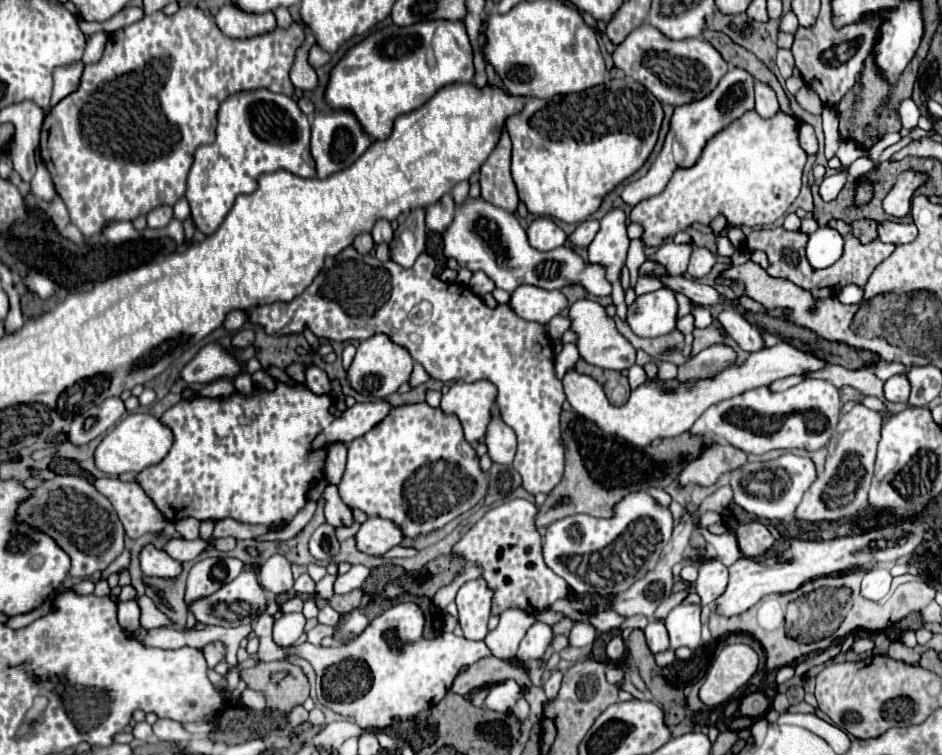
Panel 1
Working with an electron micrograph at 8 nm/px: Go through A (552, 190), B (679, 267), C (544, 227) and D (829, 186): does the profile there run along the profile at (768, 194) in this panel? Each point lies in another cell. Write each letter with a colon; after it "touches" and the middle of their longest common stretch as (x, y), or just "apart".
A: apart
B: touches (663, 243)
C: apart
D: apart

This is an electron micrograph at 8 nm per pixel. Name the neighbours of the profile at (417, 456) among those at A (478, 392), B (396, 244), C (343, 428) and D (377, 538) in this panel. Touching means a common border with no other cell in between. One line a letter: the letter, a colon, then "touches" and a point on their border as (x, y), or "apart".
A: touches (460, 425)
B: apart
C: touches (373, 427)
D: touches (392, 523)

